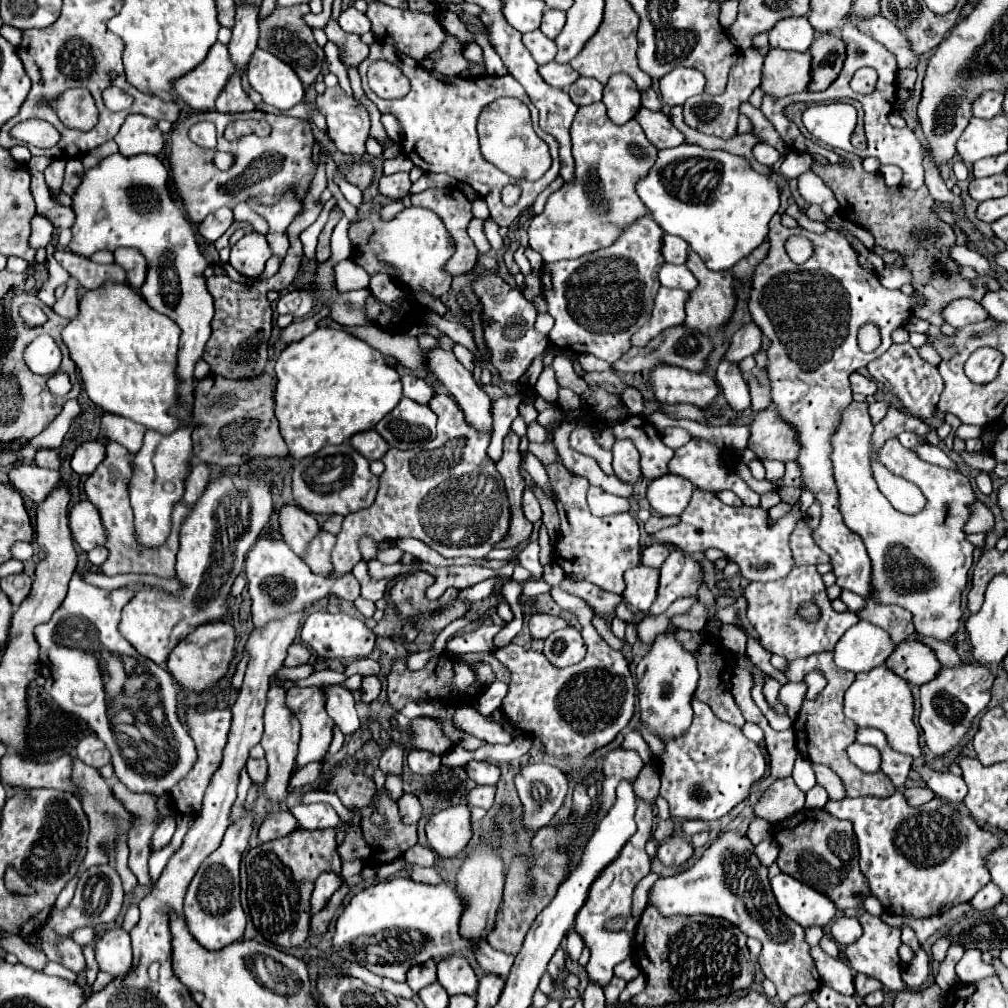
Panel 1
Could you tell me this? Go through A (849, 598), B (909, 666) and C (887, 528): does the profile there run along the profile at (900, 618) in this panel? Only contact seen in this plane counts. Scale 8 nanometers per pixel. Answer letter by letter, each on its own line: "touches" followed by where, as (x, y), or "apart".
A: touches (861, 607)
B: touches (901, 640)
C: touches (898, 606)

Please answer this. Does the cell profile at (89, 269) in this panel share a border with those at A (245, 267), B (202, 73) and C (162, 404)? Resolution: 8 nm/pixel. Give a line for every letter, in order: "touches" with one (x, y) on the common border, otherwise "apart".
A: apart
B: apart
C: touches (105, 280)

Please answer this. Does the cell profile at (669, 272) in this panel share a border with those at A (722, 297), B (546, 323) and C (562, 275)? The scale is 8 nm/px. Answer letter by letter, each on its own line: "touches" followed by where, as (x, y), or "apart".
A: touches (693, 275)
B: apart
C: touches (657, 274)

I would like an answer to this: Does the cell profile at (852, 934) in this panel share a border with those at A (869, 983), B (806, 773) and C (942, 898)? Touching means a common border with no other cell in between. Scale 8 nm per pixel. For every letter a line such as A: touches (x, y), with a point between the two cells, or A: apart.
A: apart
B: apart
C: apart

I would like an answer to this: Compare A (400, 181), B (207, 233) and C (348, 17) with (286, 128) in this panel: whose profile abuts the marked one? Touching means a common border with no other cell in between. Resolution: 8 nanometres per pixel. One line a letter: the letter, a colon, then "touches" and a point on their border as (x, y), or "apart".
A: apart
B: touches (214, 212)
C: apart

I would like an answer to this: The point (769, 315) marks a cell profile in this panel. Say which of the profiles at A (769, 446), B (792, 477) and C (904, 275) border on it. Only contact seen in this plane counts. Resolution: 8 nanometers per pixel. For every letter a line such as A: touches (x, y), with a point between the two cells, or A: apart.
A: touches (792, 426)
B: touches (801, 473)
C: touches (885, 286)

